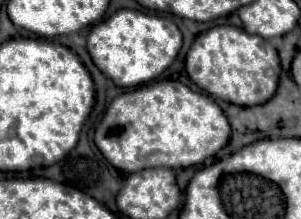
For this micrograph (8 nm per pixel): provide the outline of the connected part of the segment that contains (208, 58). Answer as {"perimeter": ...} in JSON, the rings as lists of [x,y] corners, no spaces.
{"perimeter":[[[217,25],[197,35],[185,57],[185,71],[189,79],[209,95],[233,105],[251,107],[261,105],[273,97],[281,67],[279,55],[267,39],[249,35],[247,31],[233,25]]]}

